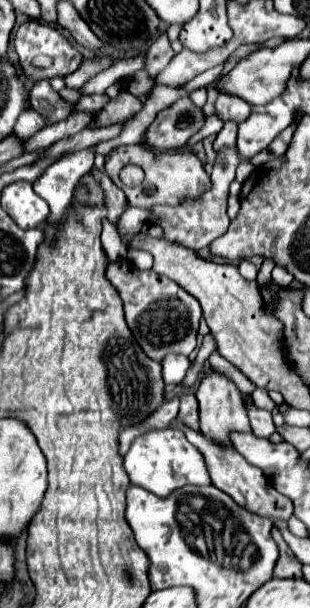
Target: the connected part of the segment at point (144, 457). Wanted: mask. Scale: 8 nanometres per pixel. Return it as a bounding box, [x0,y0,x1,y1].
[124,427,210,497]

